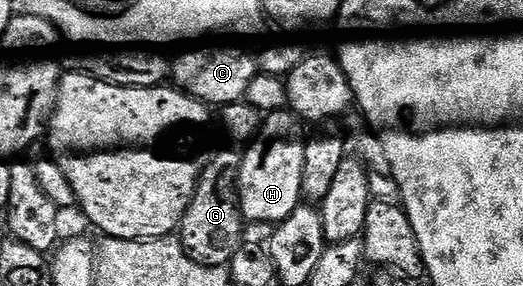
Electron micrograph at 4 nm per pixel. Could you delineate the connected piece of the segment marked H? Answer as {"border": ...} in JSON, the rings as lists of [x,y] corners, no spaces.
{"border":[[[267,113],[263,116],[260,131],[242,153],[242,166],[238,168],[238,198],[242,215],[250,223],[277,223],[288,219],[296,211],[302,196],[304,175],[303,122],[293,113]]]}

